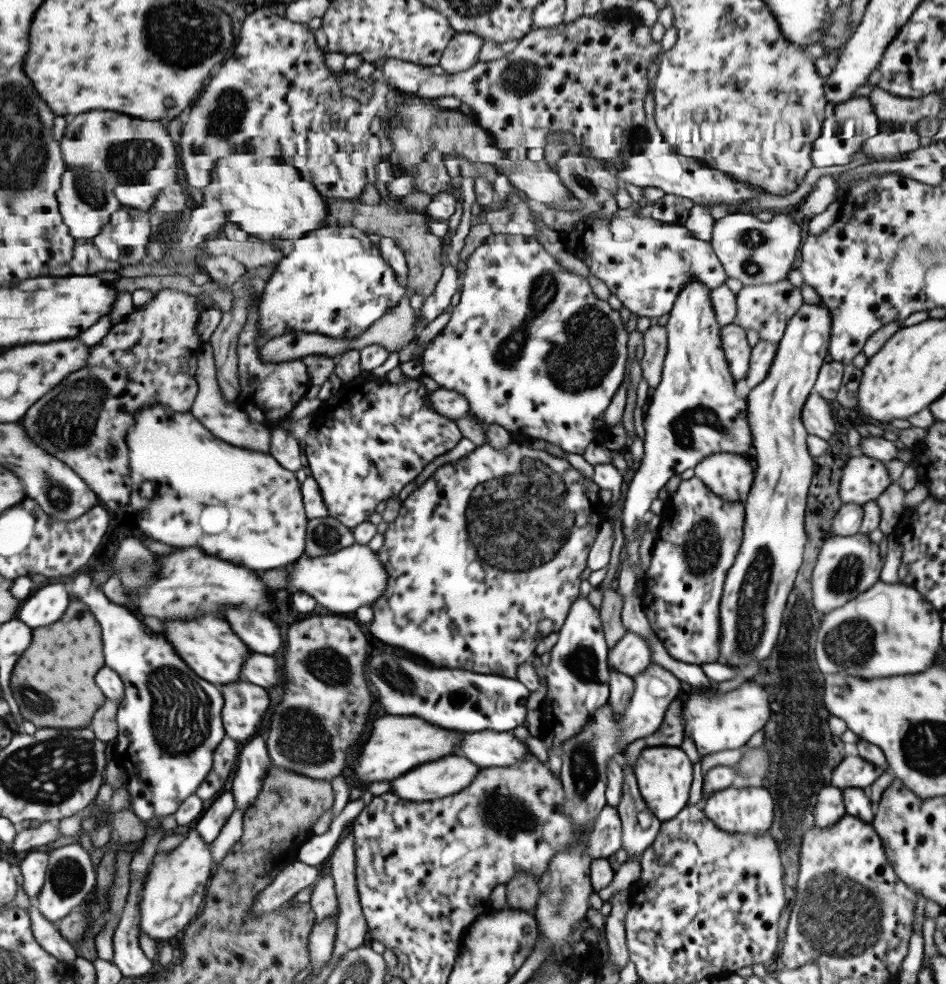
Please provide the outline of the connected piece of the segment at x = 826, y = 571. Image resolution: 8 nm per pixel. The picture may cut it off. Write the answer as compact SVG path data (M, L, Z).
M857 533L853 536L837 536L833 534L823 541L818 554L815 566L811 570L811 602L817 612L827 614L879 581L881 557L879 557L877 545L867 535Z

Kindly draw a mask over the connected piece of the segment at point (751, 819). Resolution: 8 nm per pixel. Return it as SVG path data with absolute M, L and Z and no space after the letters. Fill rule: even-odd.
M746 784L744 786L731 786L715 791L701 808L704 815L719 829L725 832L738 832L739 834L759 834L766 832L771 826L773 813L771 794L765 786Z

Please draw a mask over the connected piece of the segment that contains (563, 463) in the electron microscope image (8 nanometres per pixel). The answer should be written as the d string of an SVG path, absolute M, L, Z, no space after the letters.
M518 442L509 443L502 451L495 451L484 443L482 446L475 447L472 452L459 460L437 467L422 484L414 488L401 501L397 518L388 523L387 529L382 534L383 544L378 551L374 552L388 577L386 578L387 587L371 606L373 613L373 626L369 626L371 636L375 636L377 640L381 640L389 646L397 646L397 650L402 649L408 654L413 654L415 659L419 658L423 662L429 662L435 668L451 666L451 669L460 668L475 674L490 674L515 679L517 668L524 661L531 659L535 647L545 635L558 632L567 616L569 607L580 596L578 593L581 581L579 574L586 567L585 561L597 531L602 522L607 520L605 510L603 510L605 504L599 501L599 490L592 479L585 479L575 468L571 467L567 460L549 456L541 450L531 450L526 447L525 443Z

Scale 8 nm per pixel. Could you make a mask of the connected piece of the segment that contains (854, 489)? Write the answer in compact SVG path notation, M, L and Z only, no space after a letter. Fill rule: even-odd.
M855 454L843 465L838 484L842 503L862 505L876 499L891 482L883 463Z

